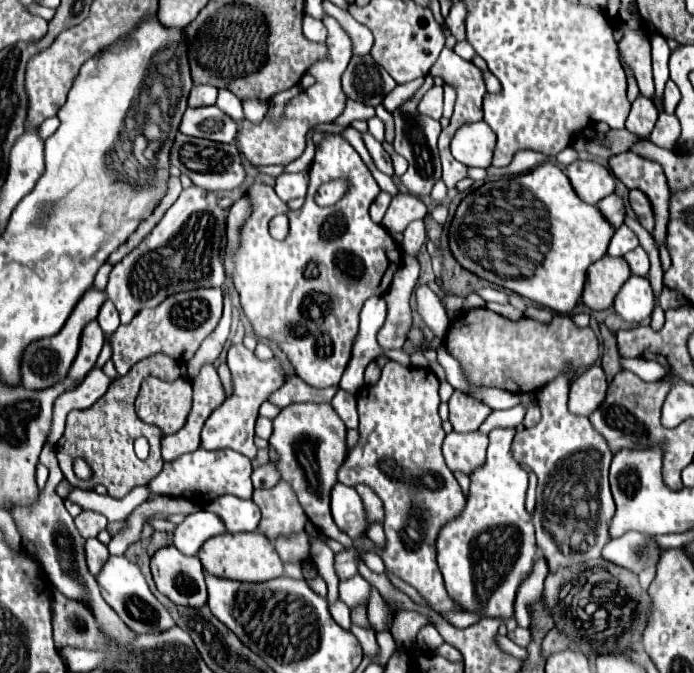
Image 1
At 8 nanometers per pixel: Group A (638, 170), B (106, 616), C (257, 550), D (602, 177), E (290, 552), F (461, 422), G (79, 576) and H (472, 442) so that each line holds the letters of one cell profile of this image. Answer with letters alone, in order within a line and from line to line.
A
B G
C
D
E
F
H

